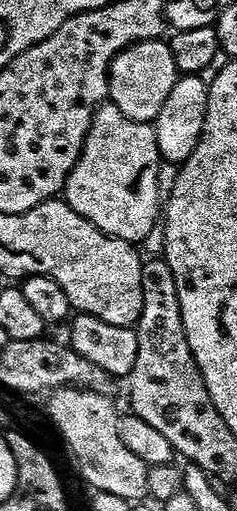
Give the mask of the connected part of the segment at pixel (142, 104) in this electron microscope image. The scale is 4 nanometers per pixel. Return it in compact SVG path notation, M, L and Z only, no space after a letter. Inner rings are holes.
M152 39L146 43L136 43L122 51L109 66L109 99L123 109L131 121L153 123L163 105L167 105L167 97L171 97L171 89L175 89L178 78L175 57L168 42Z

